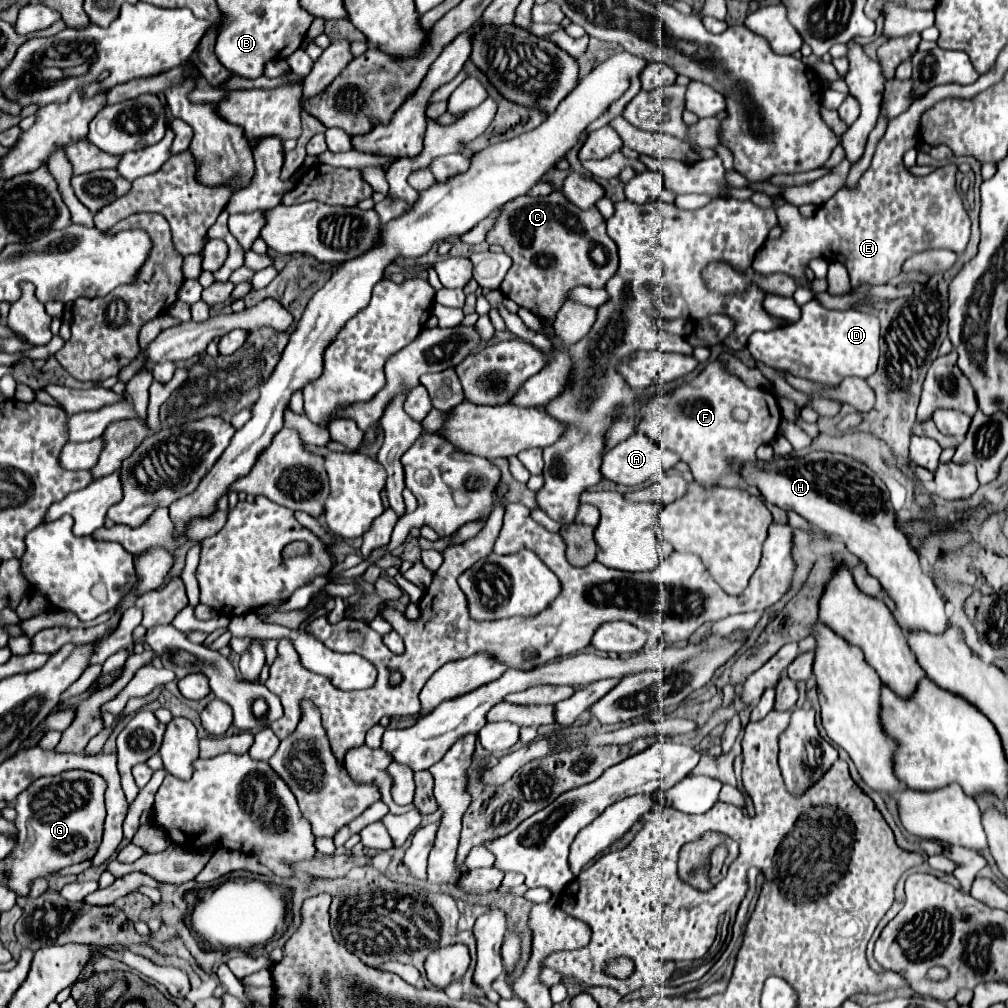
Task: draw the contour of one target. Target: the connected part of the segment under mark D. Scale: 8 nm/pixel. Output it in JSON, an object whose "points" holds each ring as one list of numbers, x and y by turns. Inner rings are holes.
{"points":[[818,300,802,306,802,316,794,324,786,324,768,332,754,332,748,350,754,360,776,370,788,370,800,378,820,384,838,386,846,376,868,378,874,374,880,356,880,320,874,314,850,308,828,310]]}

